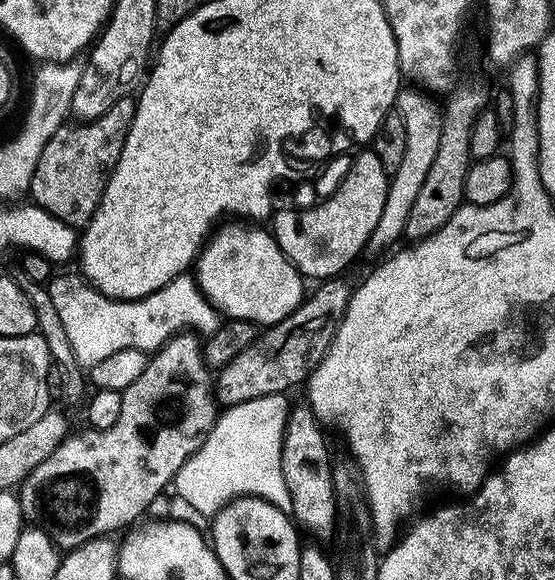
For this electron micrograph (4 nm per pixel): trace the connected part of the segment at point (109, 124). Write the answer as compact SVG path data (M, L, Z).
M132 97L120 99L118 105L102 113L102 117L93 123L76 125L80 127L66 125L58 129L50 145L46 145L42 161L38 161L30 192L31 202L66 226L75 229L87 227L94 213L98 213L110 177L116 172L122 157L122 149L126 149L126 141L134 125L136 104L137 100Z

